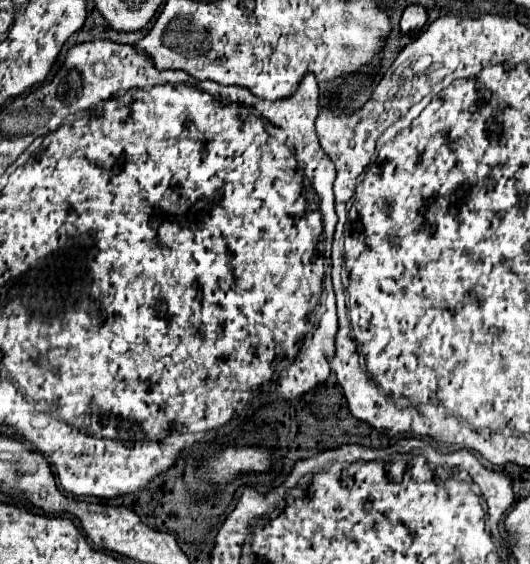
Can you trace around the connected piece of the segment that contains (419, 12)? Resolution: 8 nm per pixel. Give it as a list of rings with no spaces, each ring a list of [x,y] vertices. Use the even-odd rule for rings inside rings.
[[[407,6],[403,10],[403,16],[401,16],[401,22],[399,22],[399,28],[401,28],[401,34],[407,34],[407,36],[413,36],[415,32],[419,32],[427,22],[427,12],[423,6]]]

